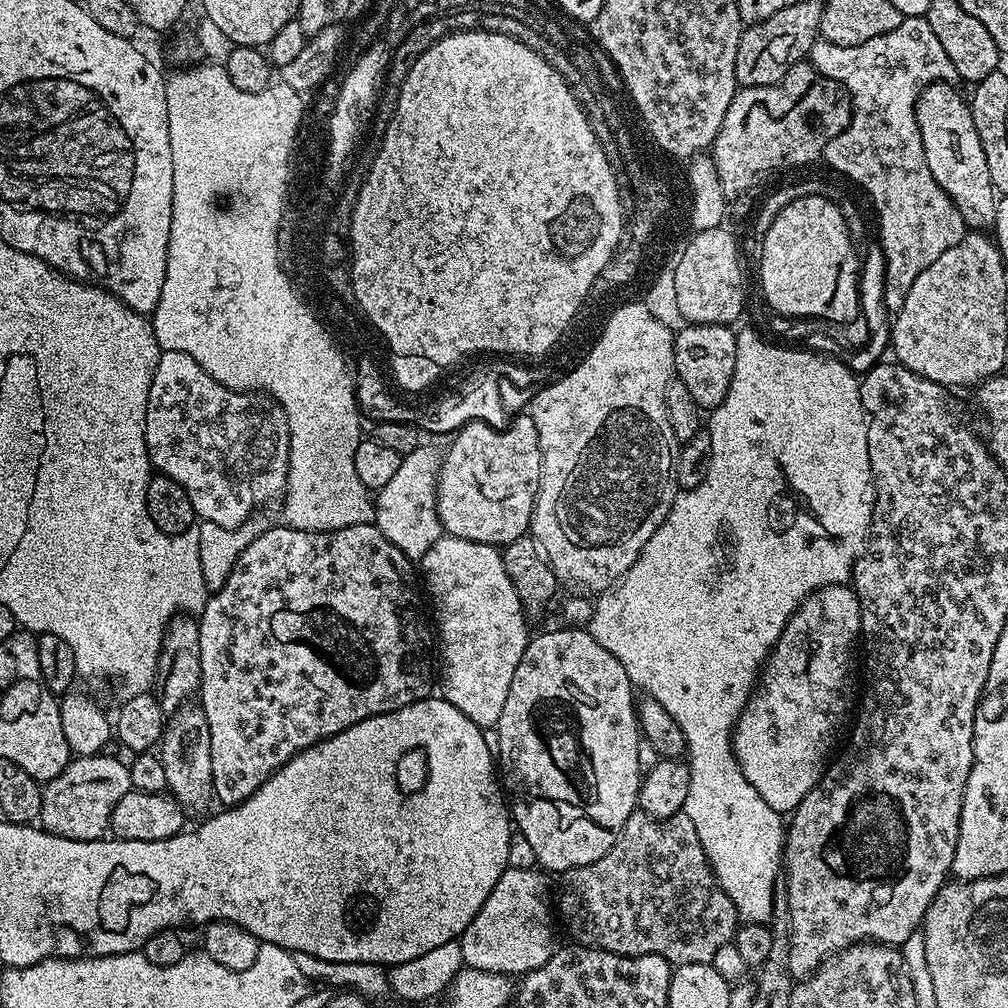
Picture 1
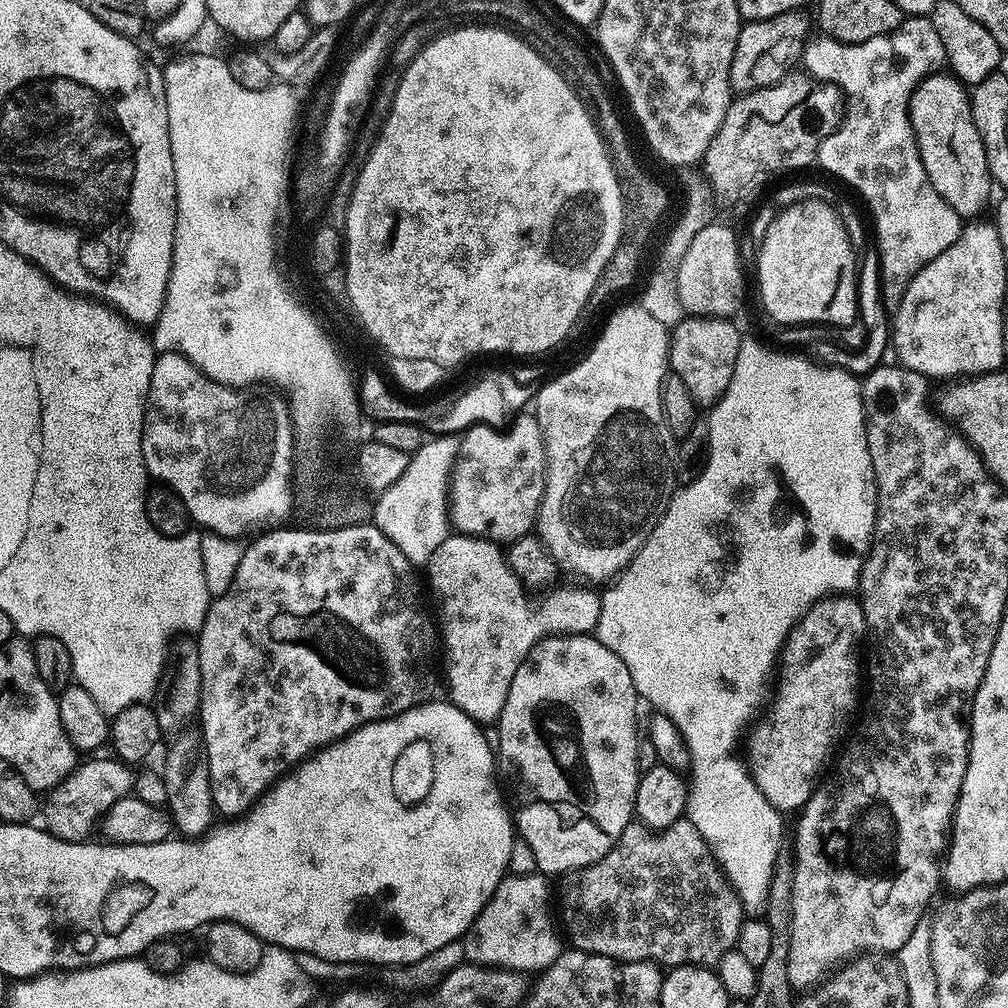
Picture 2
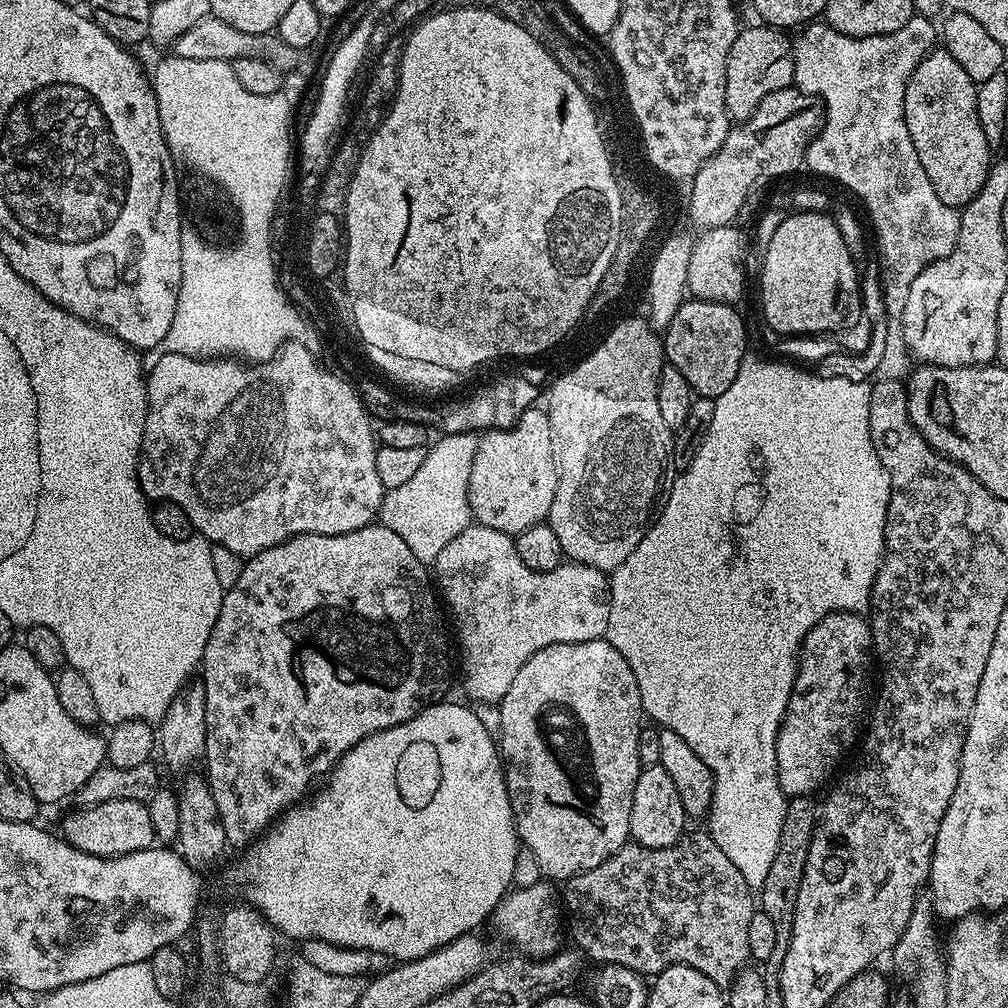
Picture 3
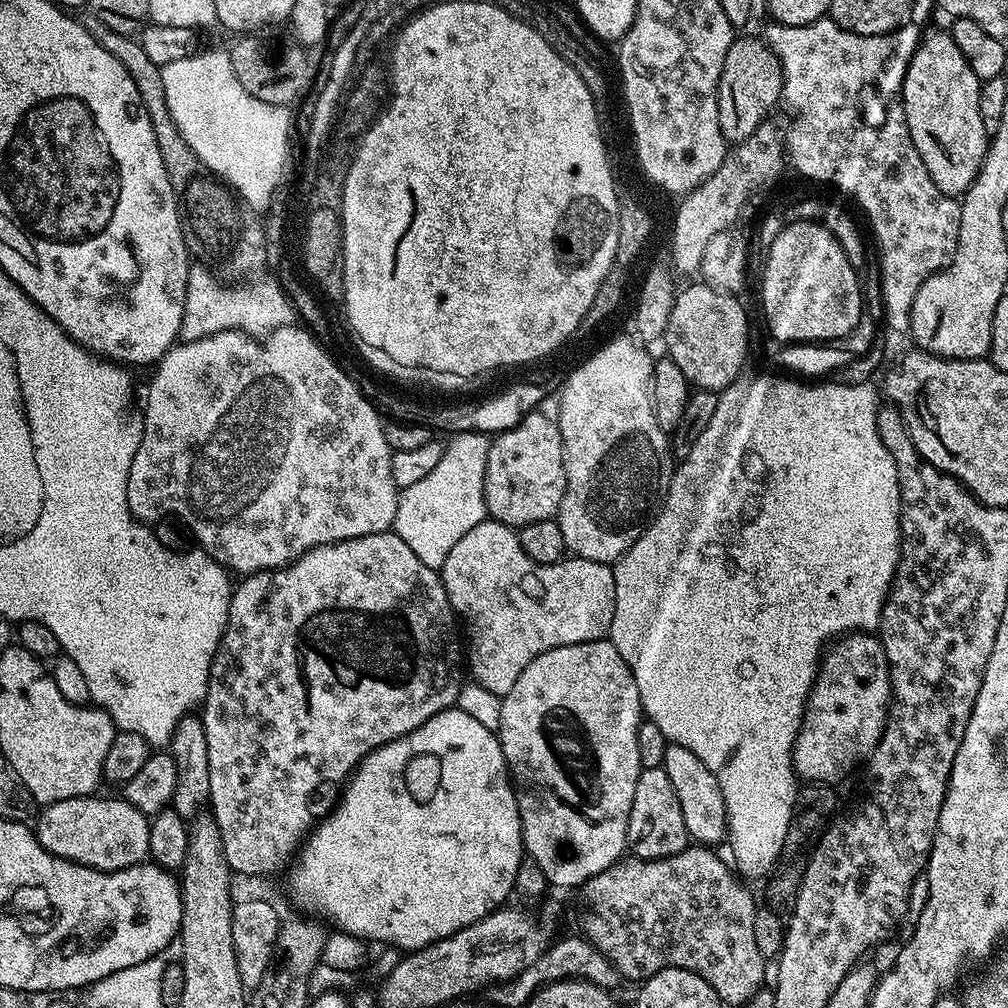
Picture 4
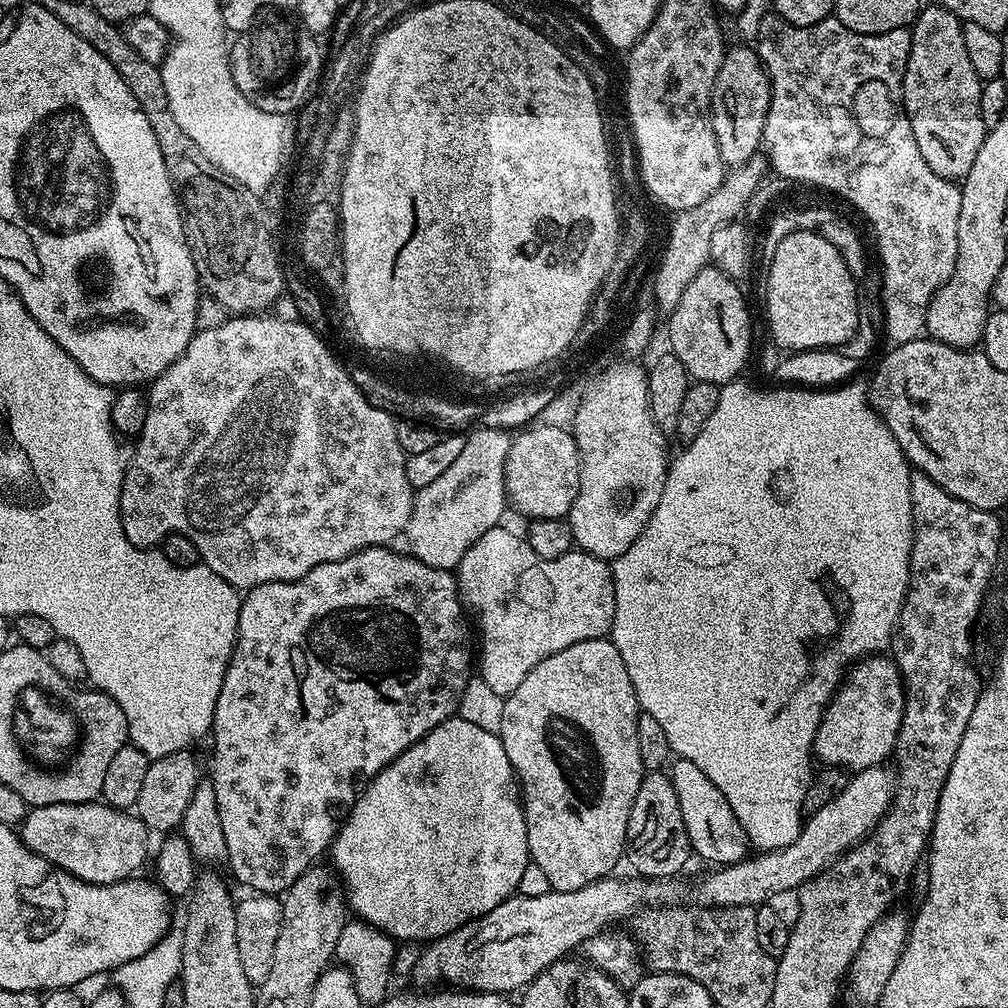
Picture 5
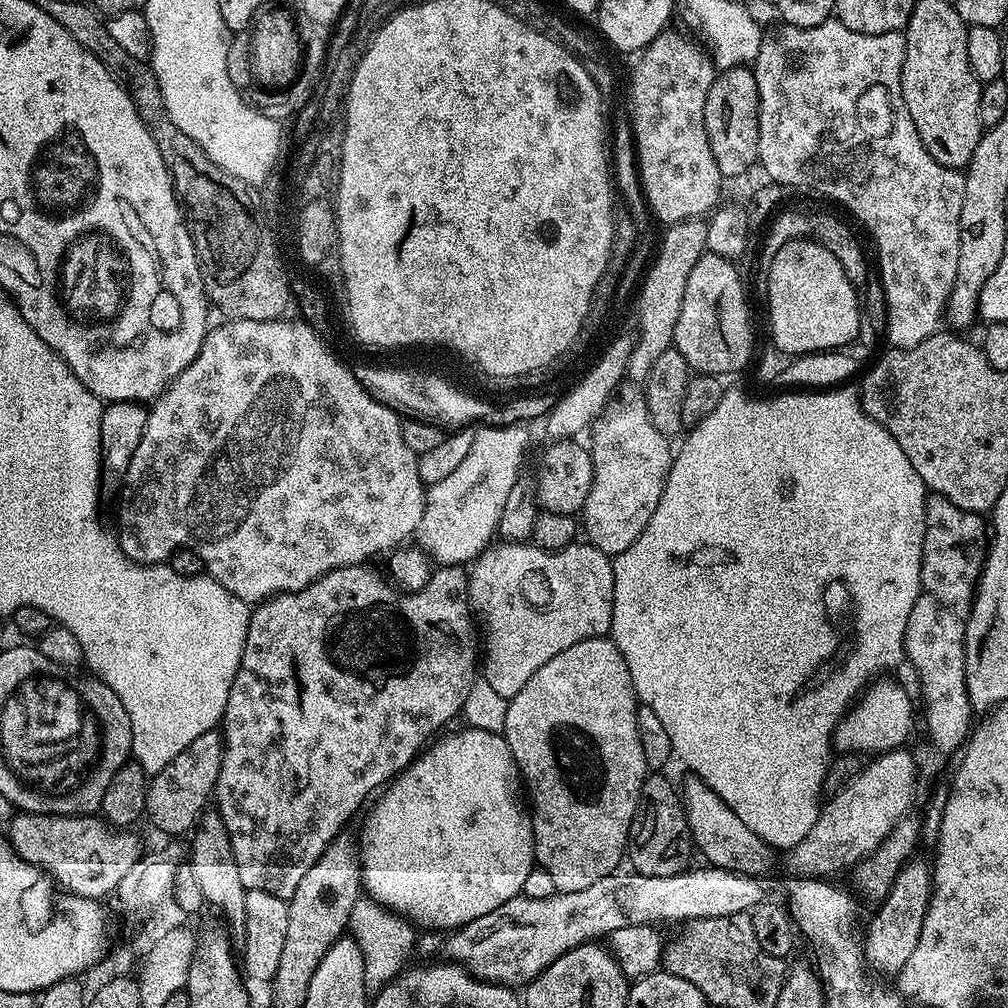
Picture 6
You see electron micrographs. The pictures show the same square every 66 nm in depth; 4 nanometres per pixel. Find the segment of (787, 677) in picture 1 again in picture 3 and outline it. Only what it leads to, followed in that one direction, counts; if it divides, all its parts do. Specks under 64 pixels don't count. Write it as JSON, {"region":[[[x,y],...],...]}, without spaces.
{"region":[[[832,612],[806,634],[800,645],[800,664],[796,667],[796,690],[790,698],[788,714],[776,739],[776,766],[785,797],[808,796],[814,793],[812,791],[819,784],[827,785],[833,779],[832,771],[840,764],[840,740],[851,734],[852,720],[859,718],[864,699],[868,696],[868,688],[864,683],[868,680],[868,659],[871,661],[873,656],[869,621],[855,612]]]}

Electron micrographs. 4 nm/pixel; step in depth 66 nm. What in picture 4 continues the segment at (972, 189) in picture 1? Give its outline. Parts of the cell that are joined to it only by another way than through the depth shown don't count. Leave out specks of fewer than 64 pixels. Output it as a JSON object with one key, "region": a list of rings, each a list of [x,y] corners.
{"region":[[[947,27],[932,28],[921,35],[920,46],[906,70],[900,99],[904,101],[904,117],[914,150],[918,150],[922,166],[926,166],[926,174],[934,178],[934,186],[942,194],[953,198],[963,197],[988,153],[990,133],[982,126],[981,83],[970,70],[970,62],[962,58],[962,50],[958,50],[958,42],[954,42]]]}

